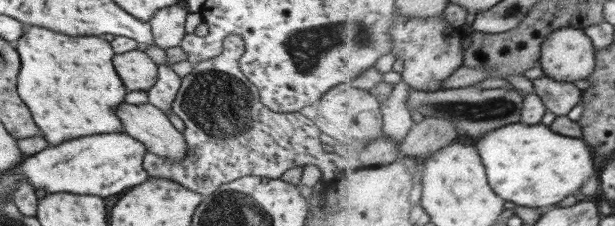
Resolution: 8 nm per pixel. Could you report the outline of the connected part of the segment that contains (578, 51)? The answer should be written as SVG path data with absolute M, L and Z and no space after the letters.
M562 28L543 44L540 74L554 80L576 82L595 73L597 50L592 38L578 28Z

